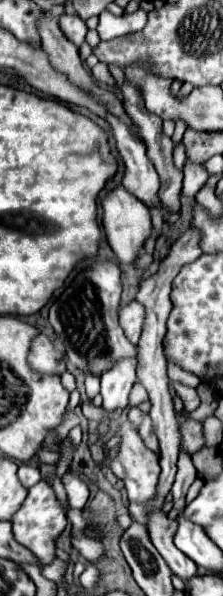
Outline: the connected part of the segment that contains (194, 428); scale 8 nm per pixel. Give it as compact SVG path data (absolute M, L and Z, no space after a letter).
M186 420L180 424L180 434L182 434L182 448L188 454L194 454L204 448L204 430L200 422Z

